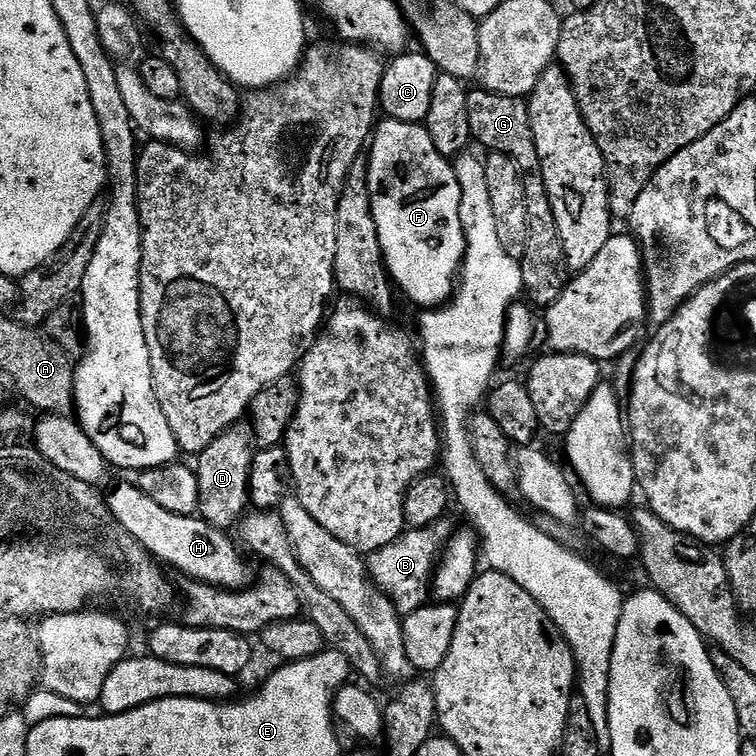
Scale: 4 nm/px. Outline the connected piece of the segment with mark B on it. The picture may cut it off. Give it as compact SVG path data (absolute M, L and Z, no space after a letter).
M441 518L421 528L408 528L394 542L367 553L366 563L372 583L388 595L401 617L414 614L414 610L429 603L433 572L453 533L454 526L448 518Z

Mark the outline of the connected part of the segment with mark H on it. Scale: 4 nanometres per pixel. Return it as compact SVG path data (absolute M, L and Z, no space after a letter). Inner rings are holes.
M135 483L120 484L112 493L107 493L108 508L114 514L114 518L118 518L118 522L122 522L122 526L130 534L134 534L134 538L143 546L150 556L156 557L161 565L177 568L180 572L192 576L193 581L201 584L215 584L221 588L229 590L239 590L249 583L248 564L240 557L241 549L232 545L232 540L221 529L207 524L200 519L199 515L183 516L182 514L174 514L170 510L166 510L162 506L158 506L158 502L154 502L154 498L150 498Z

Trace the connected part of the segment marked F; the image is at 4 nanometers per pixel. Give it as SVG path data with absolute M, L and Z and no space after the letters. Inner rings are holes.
M387 118L375 125L366 159L368 193L374 222L378 226L384 267L399 291L401 288L414 303L421 304L421 309L431 310L452 294L464 260L465 238L460 214L462 190L458 186L453 161L434 146L424 124L403 124Z

